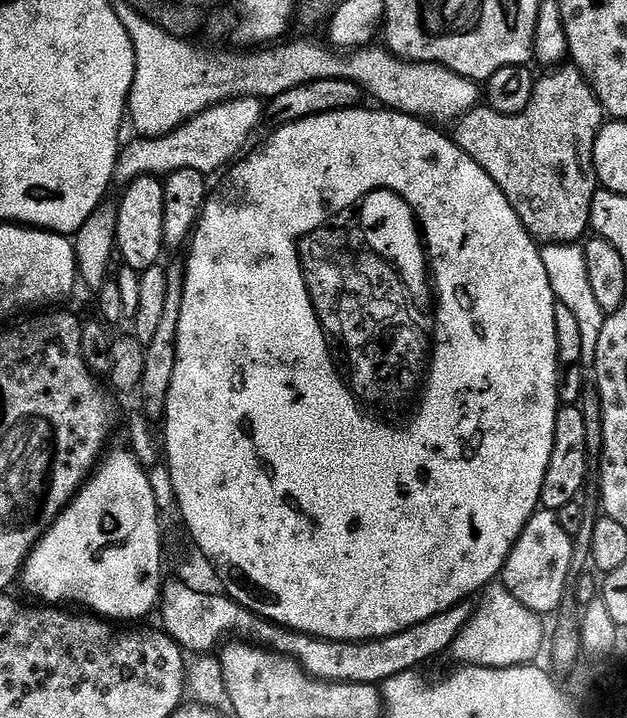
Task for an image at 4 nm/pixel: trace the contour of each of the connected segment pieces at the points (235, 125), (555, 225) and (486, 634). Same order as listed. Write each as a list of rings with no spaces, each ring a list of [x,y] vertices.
[[[237,96],[199,112],[193,120],[181,124],[170,134],[153,140],[132,138],[129,144],[127,141],[121,147],[120,154],[116,157],[112,188],[123,190],[129,184],[133,184],[139,176],[167,178],[178,170],[198,170],[211,174],[219,168],[227,169],[249,147],[247,144],[251,142],[252,135],[259,130],[260,123],[264,120],[264,112],[266,116],[266,104],[263,99],[255,96]]]
[[[560,66],[549,72],[552,72],[549,76],[541,75],[537,79],[532,101],[526,110],[516,116],[503,116],[493,108],[478,106],[473,109],[470,120],[465,119],[459,125],[460,133],[455,133],[454,139],[464,153],[490,174],[498,190],[506,194],[510,206],[532,237],[540,242],[570,244],[579,241],[579,236],[584,231],[587,233],[592,223],[592,203],[598,191],[594,146],[596,135],[606,123],[606,113],[596,96],[596,89],[579,68]]]
[[[494,582],[485,589],[488,598],[473,613],[468,625],[452,643],[450,654],[464,666],[484,668],[523,667],[533,663],[544,642],[541,615],[530,611],[518,598],[506,590],[502,582]]]

